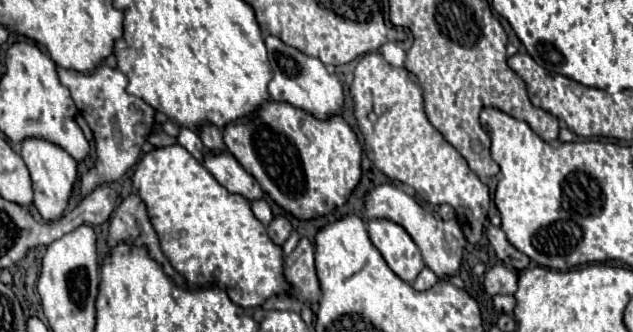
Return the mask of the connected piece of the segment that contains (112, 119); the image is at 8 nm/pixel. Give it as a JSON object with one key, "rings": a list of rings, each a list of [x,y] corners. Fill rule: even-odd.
{"rings":[[[108,65],[98,67],[92,75],[80,75],[76,71],[58,67],[58,77],[62,85],[70,89],[78,111],[82,113],[82,117],[86,119],[94,133],[98,163],[80,181],[82,195],[88,195],[102,181],[110,183],[120,179],[138,161],[140,147],[154,127],[154,109],[142,99],[130,95],[126,91],[128,87],[126,75],[118,69],[110,69]]]}

